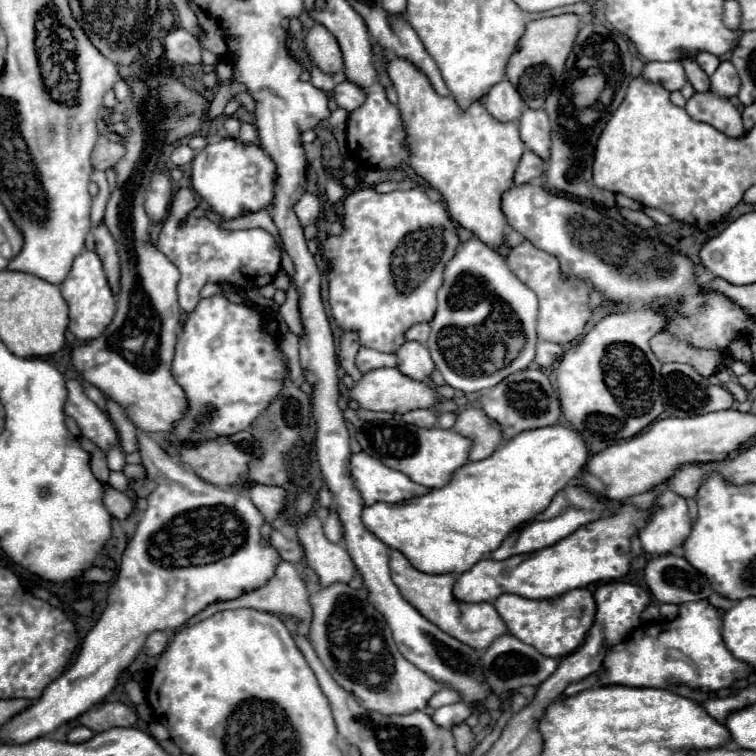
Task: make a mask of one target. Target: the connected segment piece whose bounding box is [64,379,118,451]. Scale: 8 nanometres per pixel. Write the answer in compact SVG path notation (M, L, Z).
M76 379L66 381L67 397L64 413L70 415L84 437L94 441L100 449L108 449L118 445L118 433L110 421L110 417L98 409L84 393L84 383Z

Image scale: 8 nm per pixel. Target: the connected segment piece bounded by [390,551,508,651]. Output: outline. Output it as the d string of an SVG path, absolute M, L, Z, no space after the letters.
M390 551L390 571L392 571L392 581L396 583L402 597L410 605L414 605L428 621L432 621L444 633L452 635L454 639L460 639L462 643L468 643L468 647L472 647L476 651L486 651L488 643L492 643L492 639L498 639L500 635L504 635L508 631L506 623L500 619L500 615L492 603L460 603L452 595L454 575L422 573L416 567L412 567L412 563L400 551Z

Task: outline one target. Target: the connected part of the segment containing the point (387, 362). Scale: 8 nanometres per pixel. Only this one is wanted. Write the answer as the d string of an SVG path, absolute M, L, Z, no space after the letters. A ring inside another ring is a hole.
M360 347L358 355L356 355L356 367L360 369L360 373L368 373L378 367L396 367L396 355L380 353L380 351L368 349L368 347Z

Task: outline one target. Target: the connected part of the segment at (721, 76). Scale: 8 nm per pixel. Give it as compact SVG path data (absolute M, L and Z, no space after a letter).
M722 61L720 67L716 69L716 73L710 77L712 83L712 93L720 95L724 99L730 99L738 93L740 89L740 77L736 67L730 61Z

